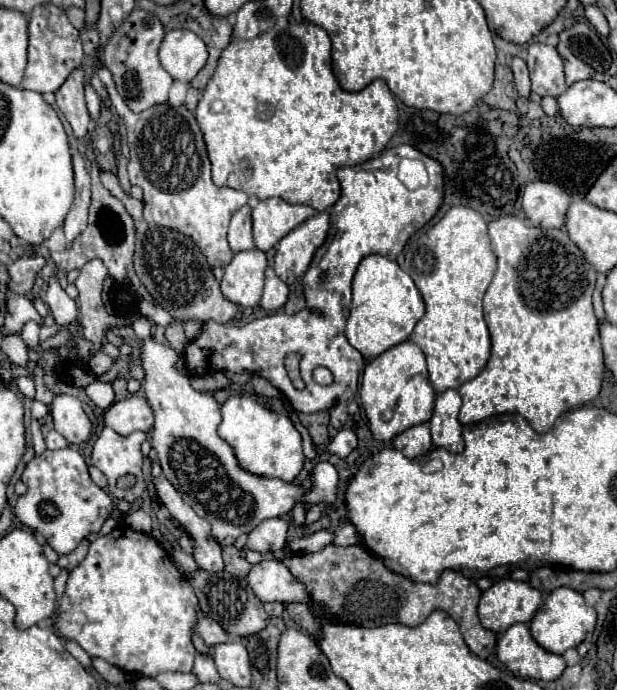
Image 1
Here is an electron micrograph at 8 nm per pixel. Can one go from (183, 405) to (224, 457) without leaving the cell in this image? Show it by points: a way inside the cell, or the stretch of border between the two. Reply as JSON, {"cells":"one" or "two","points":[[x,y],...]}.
{"cells":"one","points":[[203,433]]}

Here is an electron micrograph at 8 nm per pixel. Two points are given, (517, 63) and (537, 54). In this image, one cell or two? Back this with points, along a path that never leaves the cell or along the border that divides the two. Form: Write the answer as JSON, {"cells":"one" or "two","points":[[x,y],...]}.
{"cells":"two","points":[[525,57],[527,60],[527,66],[529,67],[529,76],[531,81],[532,93]]}

